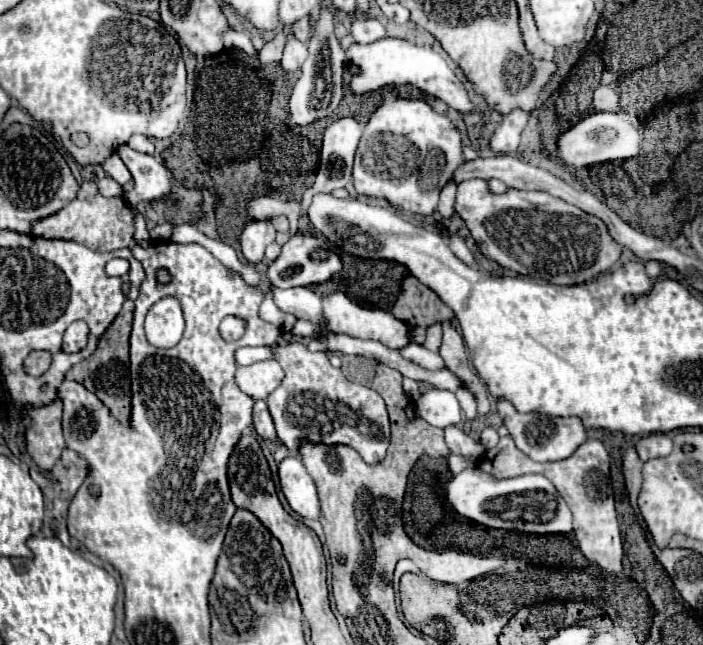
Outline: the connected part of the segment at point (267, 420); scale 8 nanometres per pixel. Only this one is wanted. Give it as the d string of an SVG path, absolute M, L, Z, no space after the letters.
M255 400L255 406L253 406L253 426L257 430L257 434L265 440L275 440L277 434L275 434L275 426L273 426L273 420L271 420L271 414L267 410L267 404L265 400Z

